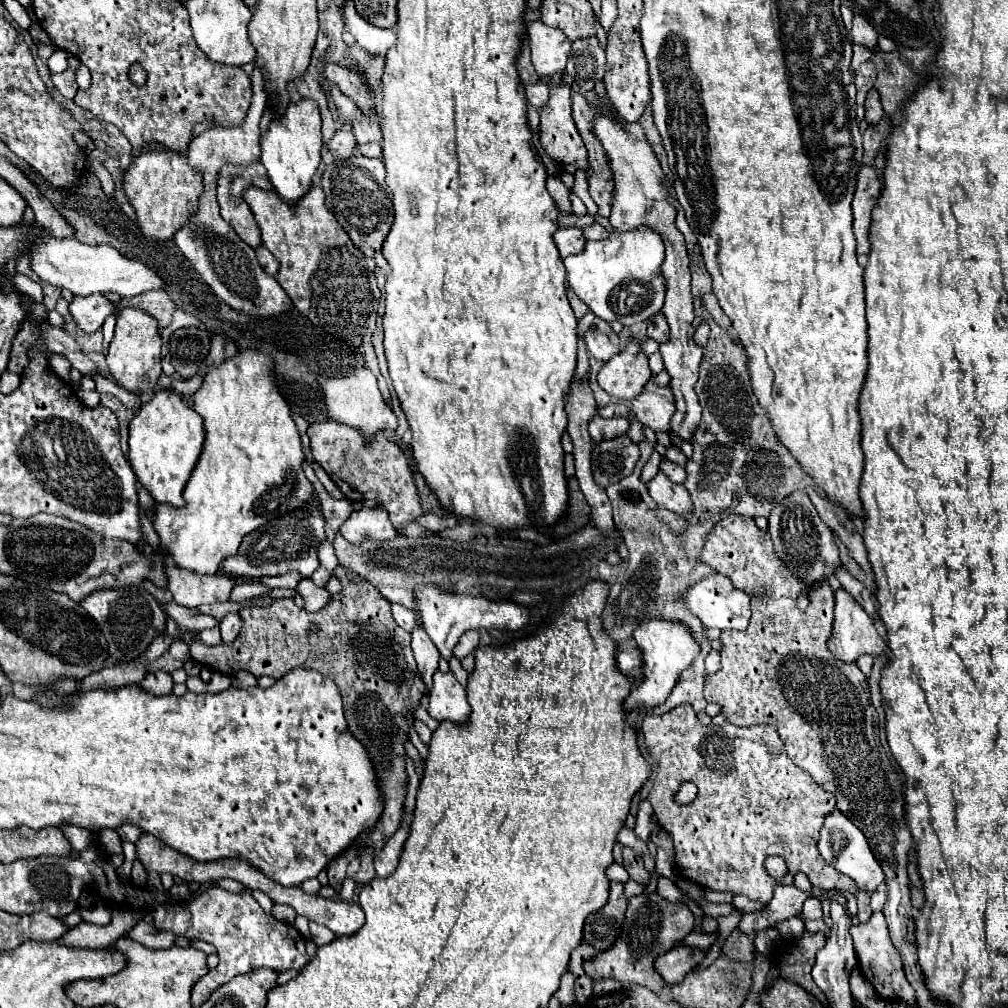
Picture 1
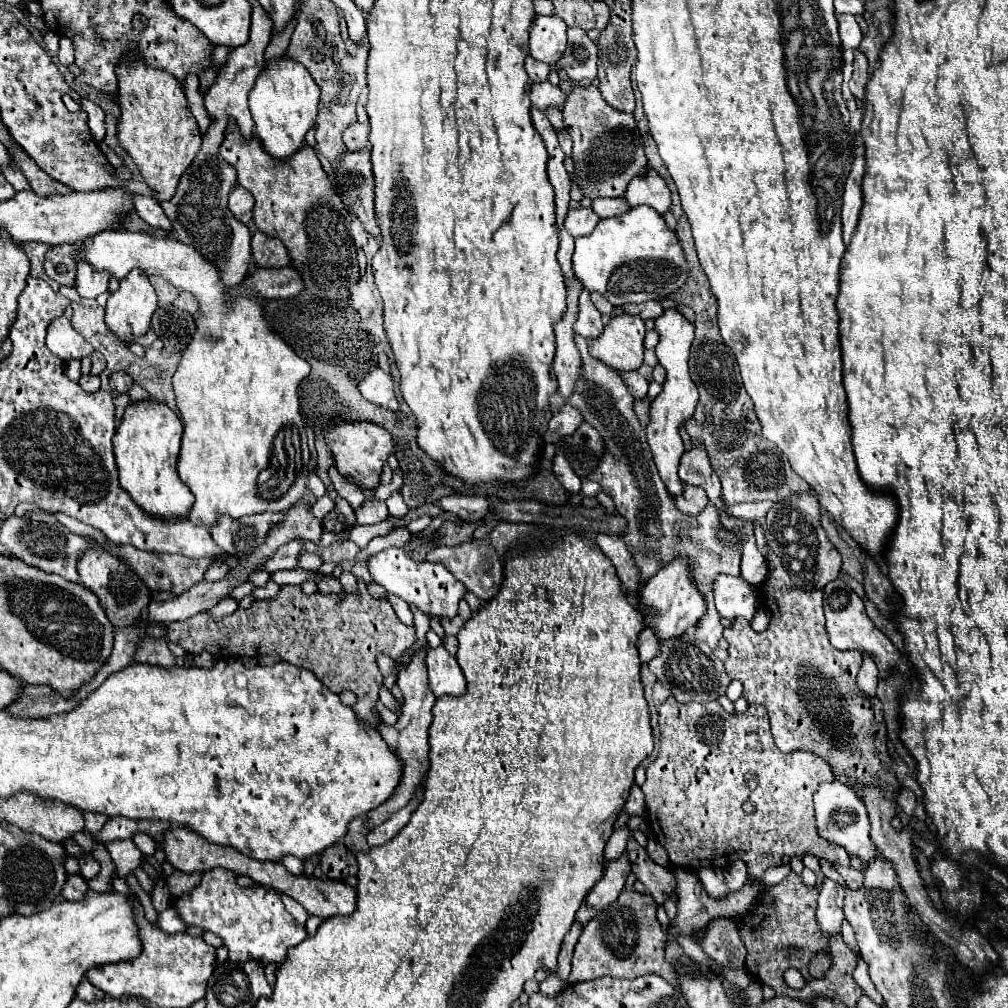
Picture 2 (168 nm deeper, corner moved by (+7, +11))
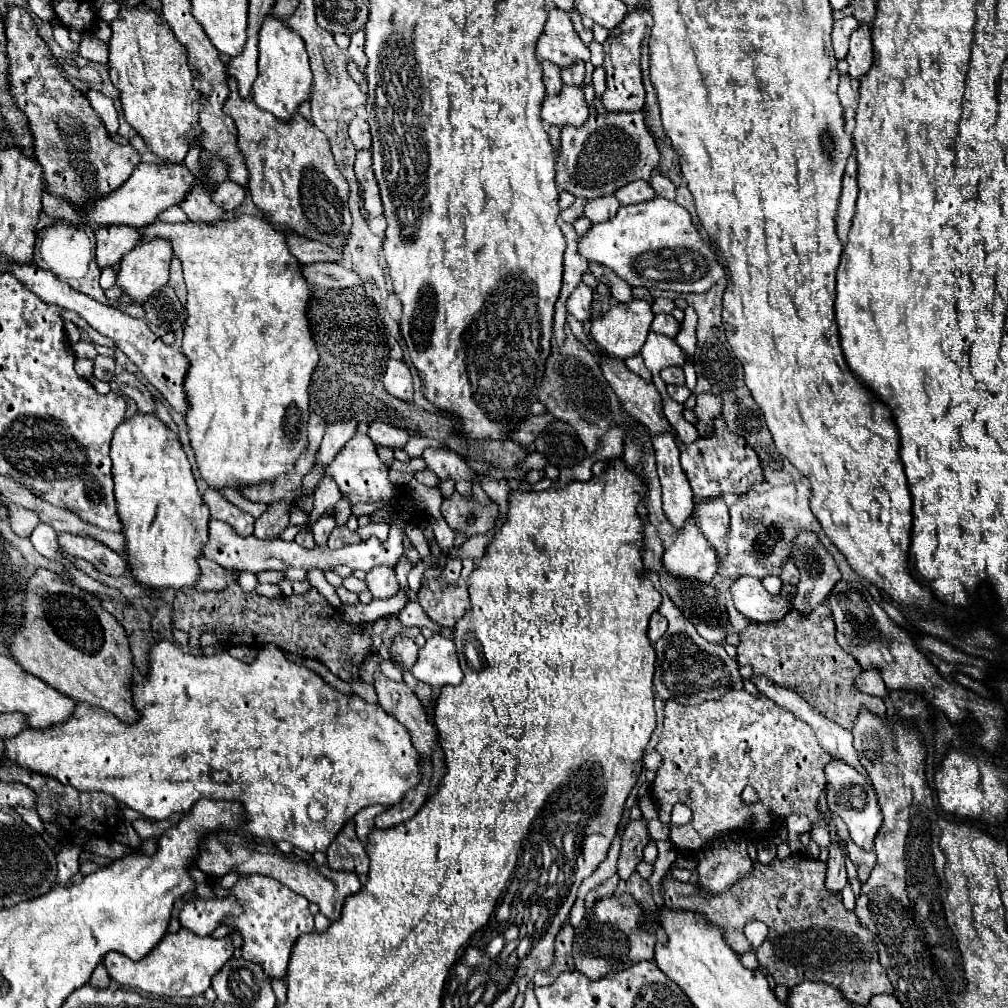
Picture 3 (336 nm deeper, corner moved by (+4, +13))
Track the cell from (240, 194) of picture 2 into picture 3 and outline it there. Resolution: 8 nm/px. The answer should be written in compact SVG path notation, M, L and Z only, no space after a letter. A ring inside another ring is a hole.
M223 181L215 193L211 195L215 205L219 205L221 209L225 211L235 211L241 203L243 203L243 197L245 197L245 189L233 181Z

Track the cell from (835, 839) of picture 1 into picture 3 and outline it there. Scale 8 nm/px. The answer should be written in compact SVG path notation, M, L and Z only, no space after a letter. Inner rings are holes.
M837 757L831 759L831 763L825 767L827 773L827 805L833 813L837 813L847 829L849 829L849 837L865 851L873 849L873 839L881 827L881 809L877 803L877 793L871 785L871 781L859 773L857 769L851 769L851 765L847 765L845 761L839 761Z

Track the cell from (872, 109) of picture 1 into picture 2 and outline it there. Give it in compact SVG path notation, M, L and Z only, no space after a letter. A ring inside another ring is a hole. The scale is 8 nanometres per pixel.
M856 51L856 59L854 59L854 75L850 79L850 91L856 99L864 101L864 93L866 93L866 83L868 83L868 59Z

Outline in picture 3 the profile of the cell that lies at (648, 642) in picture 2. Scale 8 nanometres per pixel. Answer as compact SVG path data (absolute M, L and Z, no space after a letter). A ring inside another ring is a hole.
M655 611L651 615L651 623L649 623L649 639L651 639L651 643L661 639L661 635L665 631L667 631L667 621L665 621L665 617L659 617L659 613Z

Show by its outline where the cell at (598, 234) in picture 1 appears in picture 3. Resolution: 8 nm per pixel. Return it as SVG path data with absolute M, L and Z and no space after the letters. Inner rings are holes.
M633 181L625 187L621 187L615 195L623 205L633 205L633 203L643 203L643 201L653 199L655 191L649 185L649 181Z

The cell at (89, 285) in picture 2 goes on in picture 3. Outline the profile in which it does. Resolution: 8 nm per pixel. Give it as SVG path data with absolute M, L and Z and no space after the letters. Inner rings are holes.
M129 225L99 227L95 235L97 235L97 263L101 269L107 265L117 265L121 257L129 253L141 237L139 231L129 229Z

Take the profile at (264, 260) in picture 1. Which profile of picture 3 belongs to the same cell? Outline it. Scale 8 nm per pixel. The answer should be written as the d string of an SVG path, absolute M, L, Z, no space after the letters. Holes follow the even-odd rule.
M289 233L287 237L291 253L301 261L301 265L317 263L317 261L341 261L343 253L335 251L333 247L321 243L321 241L311 241L307 237L299 237L295 233Z

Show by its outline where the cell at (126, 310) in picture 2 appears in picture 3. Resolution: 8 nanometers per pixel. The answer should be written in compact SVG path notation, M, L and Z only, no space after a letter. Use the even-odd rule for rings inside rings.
M143 239L121 259L117 285L123 287L125 295L133 297L141 305L151 293L159 291L167 283L171 259L173 251L169 241Z

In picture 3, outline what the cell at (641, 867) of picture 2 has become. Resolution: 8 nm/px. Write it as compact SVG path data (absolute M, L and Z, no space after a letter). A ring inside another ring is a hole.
M791 855L787 859L773 859L763 865L753 859L753 873L729 889L729 893L709 895L701 893L693 883L681 883L673 877L663 879L663 899L671 909L699 911L711 923L725 929L725 937L737 953L751 949L743 925L747 921L763 921L769 927L769 937L757 949L757 959L767 969L777 985L793 989L801 981L825 981L843 991L843 995L857 1003L867 1005L873 995L893 993L885 969L877 961L877 947L873 933L857 921L853 911L847 911L841 893L825 889L825 861L809 859L805 855Z

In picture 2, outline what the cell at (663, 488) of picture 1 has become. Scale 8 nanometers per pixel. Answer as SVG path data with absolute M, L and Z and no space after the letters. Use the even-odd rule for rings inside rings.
M684 483L682 495L674 495L674 501L676 501L676 507L686 515L698 515L708 505L706 491L702 487L688 485L688 483Z

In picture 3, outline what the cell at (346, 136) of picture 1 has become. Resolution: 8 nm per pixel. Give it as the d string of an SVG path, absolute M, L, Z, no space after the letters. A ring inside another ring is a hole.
M355 117L349 123L349 137L357 149L371 149L371 133L369 133L369 123L365 119Z

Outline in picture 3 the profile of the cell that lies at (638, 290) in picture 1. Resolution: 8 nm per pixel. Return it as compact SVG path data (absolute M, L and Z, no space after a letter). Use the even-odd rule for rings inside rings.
M663 197L637 205L623 205L613 219L595 223L587 235L581 237L579 253L587 261L611 267L631 287L671 287L675 293L703 293L725 277L725 269L711 249L709 237L703 239L701 231L693 225L689 211L677 201Z

